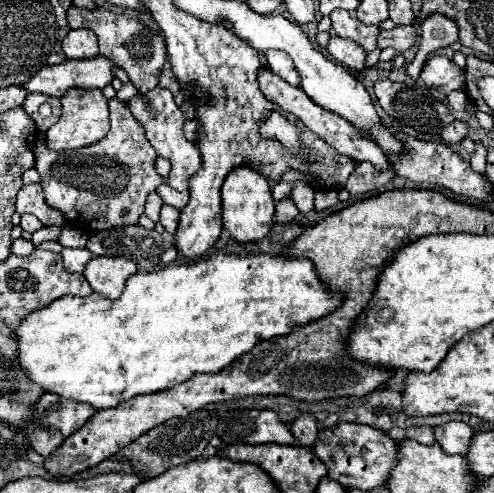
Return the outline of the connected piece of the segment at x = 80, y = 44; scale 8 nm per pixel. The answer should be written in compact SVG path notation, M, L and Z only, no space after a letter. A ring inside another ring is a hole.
M71 30L63 40L63 52L67 58L73 58L73 60L99 56L97 36L89 30Z

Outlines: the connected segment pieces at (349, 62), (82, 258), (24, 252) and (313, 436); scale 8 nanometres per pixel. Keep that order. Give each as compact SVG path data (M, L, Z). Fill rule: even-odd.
M329 38L327 42L327 52L331 54L333 60L337 60L339 64L343 64L349 70L363 70L365 68L365 50L355 44L353 40L345 40L345 38Z
M65 248L61 252L61 256L63 256L63 264L65 264L65 270L67 272L83 272L85 264L91 260L93 254L89 250L85 250L85 248L81 248L81 250Z
M17 238L17 240L11 244L11 252L17 254L17 256L29 256L33 250L35 250L33 242L27 242L27 240L23 240L23 238Z
M303 414L303 416L299 416L299 418L291 424L291 430L293 430L293 434L295 434L297 444L311 448L313 442L317 440L319 426L317 426L317 420L315 420L311 414Z

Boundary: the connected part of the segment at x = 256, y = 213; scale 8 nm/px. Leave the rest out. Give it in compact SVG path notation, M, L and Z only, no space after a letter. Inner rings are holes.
M235 168L221 188L221 200L223 200L223 228L231 234L231 238L239 244L259 242L263 240L271 226L273 226L273 214L275 214L275 202L271 198L271 188L267 178L259 174L253 168Z

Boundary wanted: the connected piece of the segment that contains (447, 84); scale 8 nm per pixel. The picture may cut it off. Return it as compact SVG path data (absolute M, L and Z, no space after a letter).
M433 56L421 70L421 80L443 94L451 90L465 90L465 70L447 56Z

